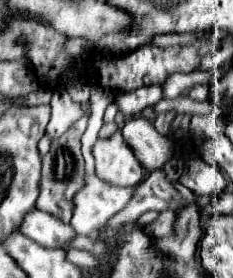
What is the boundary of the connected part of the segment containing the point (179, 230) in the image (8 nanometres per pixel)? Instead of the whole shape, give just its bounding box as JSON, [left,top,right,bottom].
[156,206,202,260]

